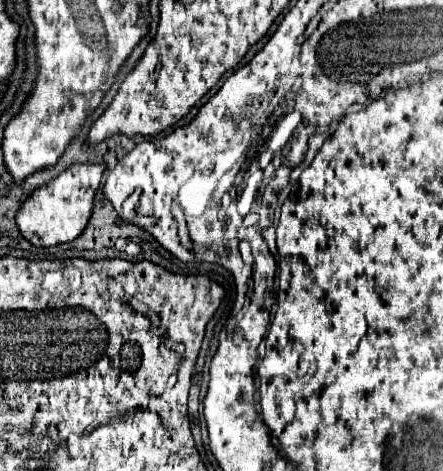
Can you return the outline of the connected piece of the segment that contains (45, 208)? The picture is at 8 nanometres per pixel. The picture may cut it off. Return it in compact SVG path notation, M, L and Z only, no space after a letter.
M73 164L53 182L35 190L35 196L31 196L19 210L19 230L23 232L23 238L33 246L55 246L73 242L81 236L89 224L95 192L105 168L105 164Z

